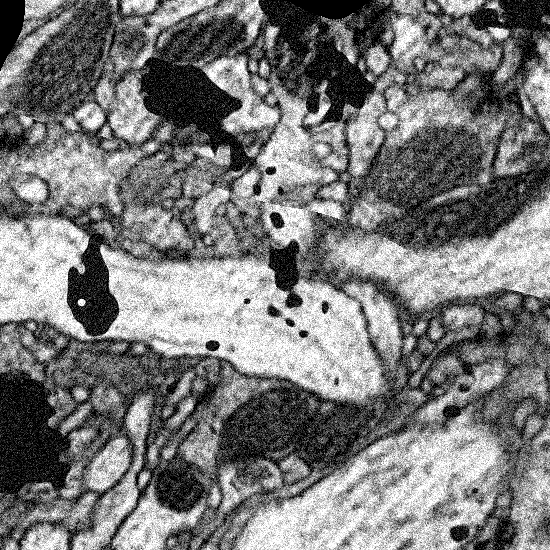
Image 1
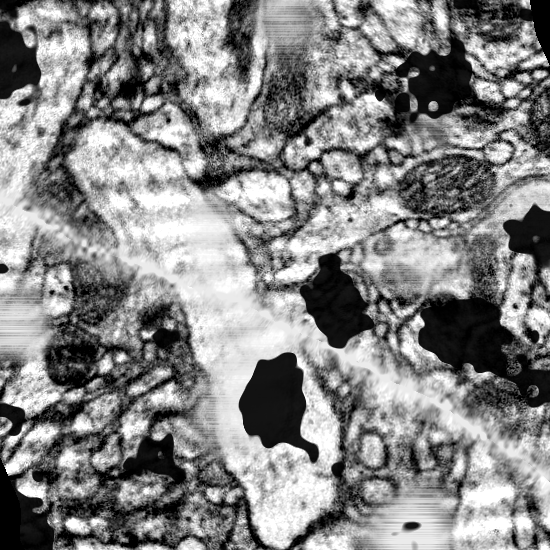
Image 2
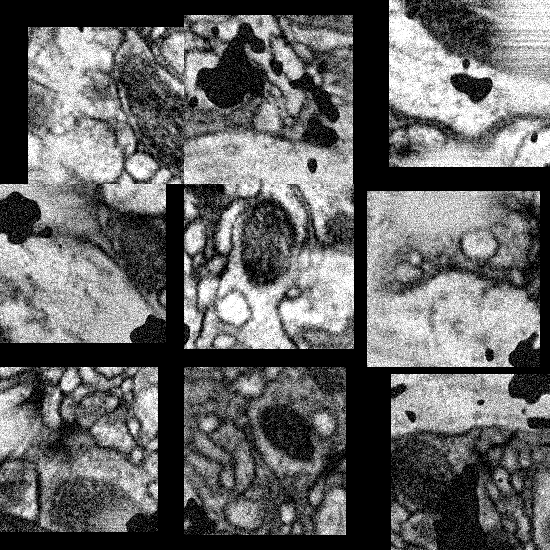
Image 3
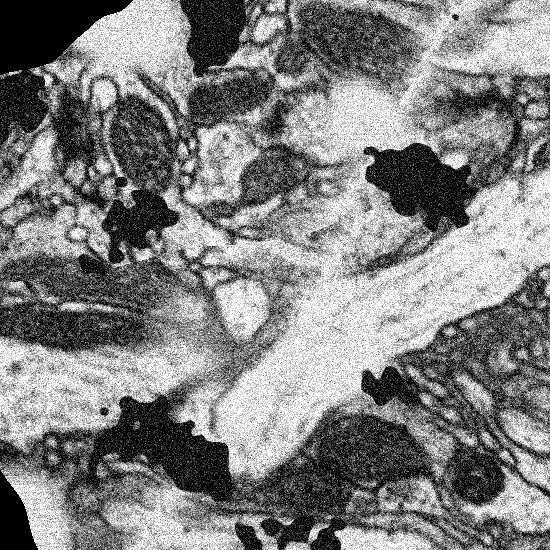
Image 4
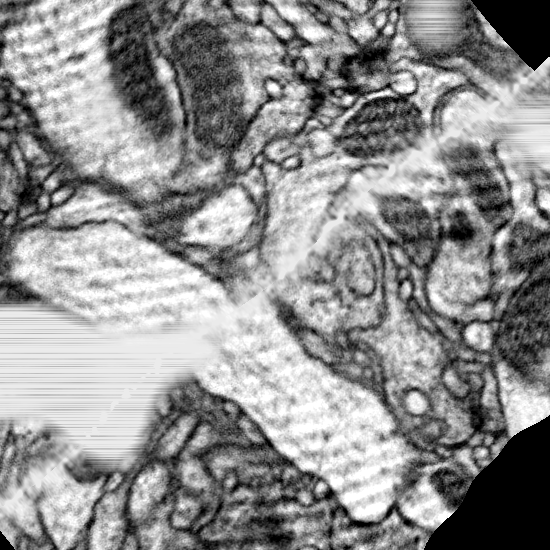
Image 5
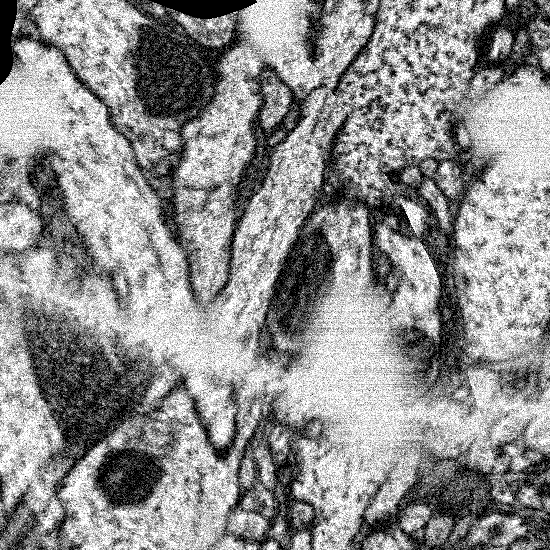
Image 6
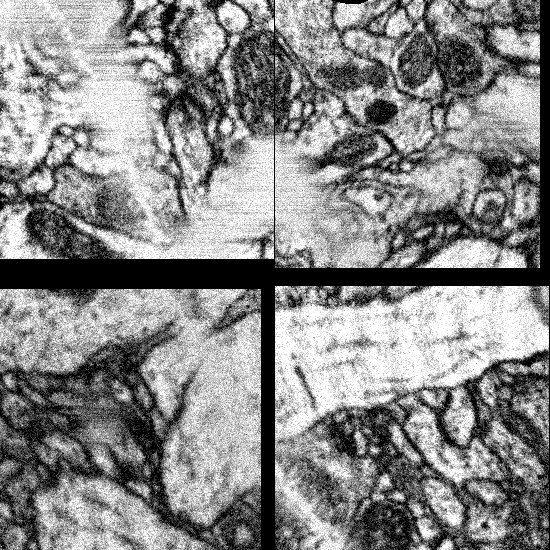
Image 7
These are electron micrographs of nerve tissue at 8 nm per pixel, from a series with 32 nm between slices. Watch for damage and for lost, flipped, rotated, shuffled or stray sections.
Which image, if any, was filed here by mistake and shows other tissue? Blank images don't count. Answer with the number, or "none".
6

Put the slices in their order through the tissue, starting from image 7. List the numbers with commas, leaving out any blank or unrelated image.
7, 2, 5, 4, 1, 3

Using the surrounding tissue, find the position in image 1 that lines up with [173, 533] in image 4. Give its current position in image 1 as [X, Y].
[460, 428]

